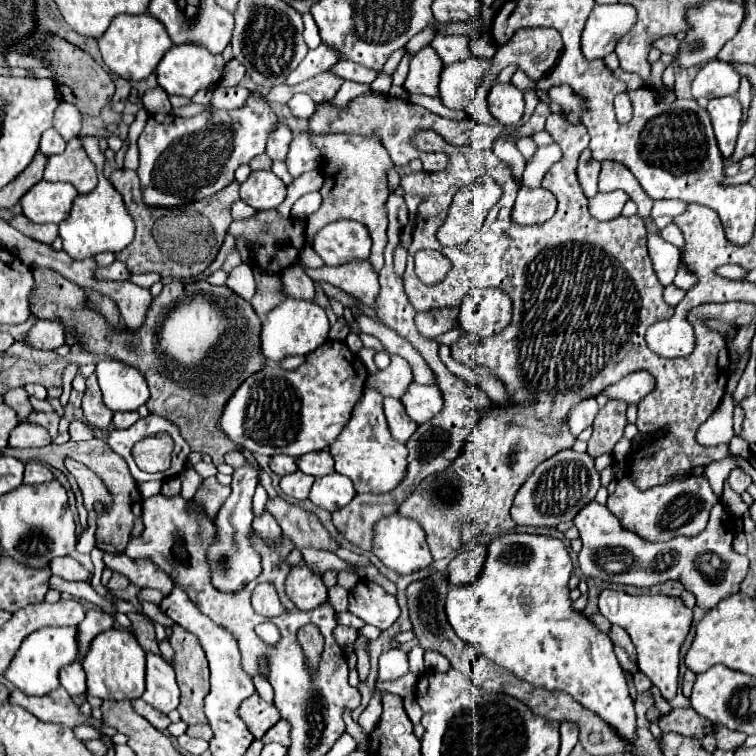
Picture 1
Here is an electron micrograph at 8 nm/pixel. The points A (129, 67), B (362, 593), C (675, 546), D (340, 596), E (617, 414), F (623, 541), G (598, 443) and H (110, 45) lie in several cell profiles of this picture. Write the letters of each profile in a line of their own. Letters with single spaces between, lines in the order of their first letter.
A H
B
C F
D
E G

